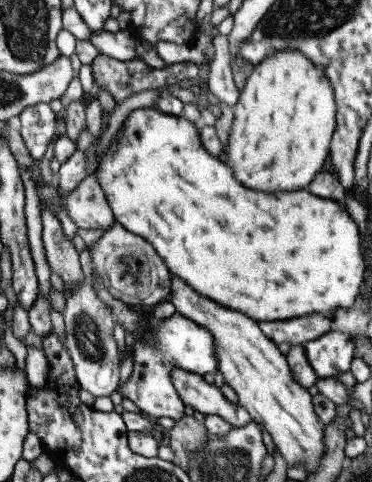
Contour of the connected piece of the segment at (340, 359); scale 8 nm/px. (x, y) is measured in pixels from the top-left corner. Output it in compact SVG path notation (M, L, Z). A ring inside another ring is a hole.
M329 330L315 338L315 340L302 343L302 347L308 365L319 379L334 377L339 372L347 371L350 368L350 362L353 358L356 358L351 333L341 332L340 330Z

